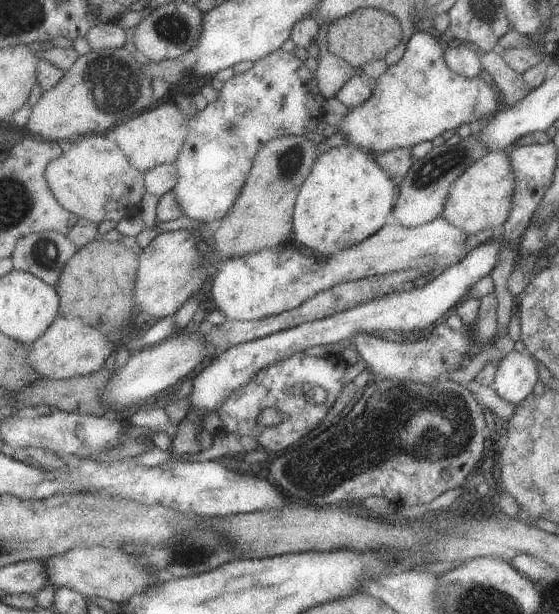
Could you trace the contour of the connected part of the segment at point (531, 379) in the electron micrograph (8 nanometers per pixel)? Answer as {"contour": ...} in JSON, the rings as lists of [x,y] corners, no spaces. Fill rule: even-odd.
{"contour":[[[524,350],[505,353],[497,363],[491,387],[504,401],[517,404],[528,394],[538,381],[536,360]]]}

